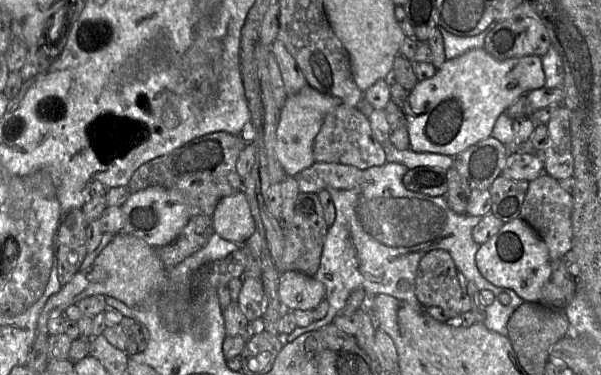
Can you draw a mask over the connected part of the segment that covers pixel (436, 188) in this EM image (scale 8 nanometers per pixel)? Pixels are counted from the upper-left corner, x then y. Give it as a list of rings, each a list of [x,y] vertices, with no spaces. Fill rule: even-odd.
[[[419,166],[409,169],[403,176],[404,186],[428,196],[442,196],[448,191],[447,170],[441,167]]]

